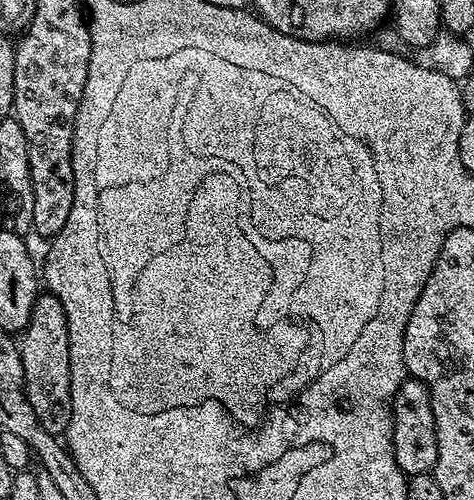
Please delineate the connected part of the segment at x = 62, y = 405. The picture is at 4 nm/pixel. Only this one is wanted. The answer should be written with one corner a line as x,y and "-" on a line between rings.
43,292
35,300
33,314
20,335
18,347
24,370
24,390
33,412
47,432
64,435
72,416
68,320
55,295

